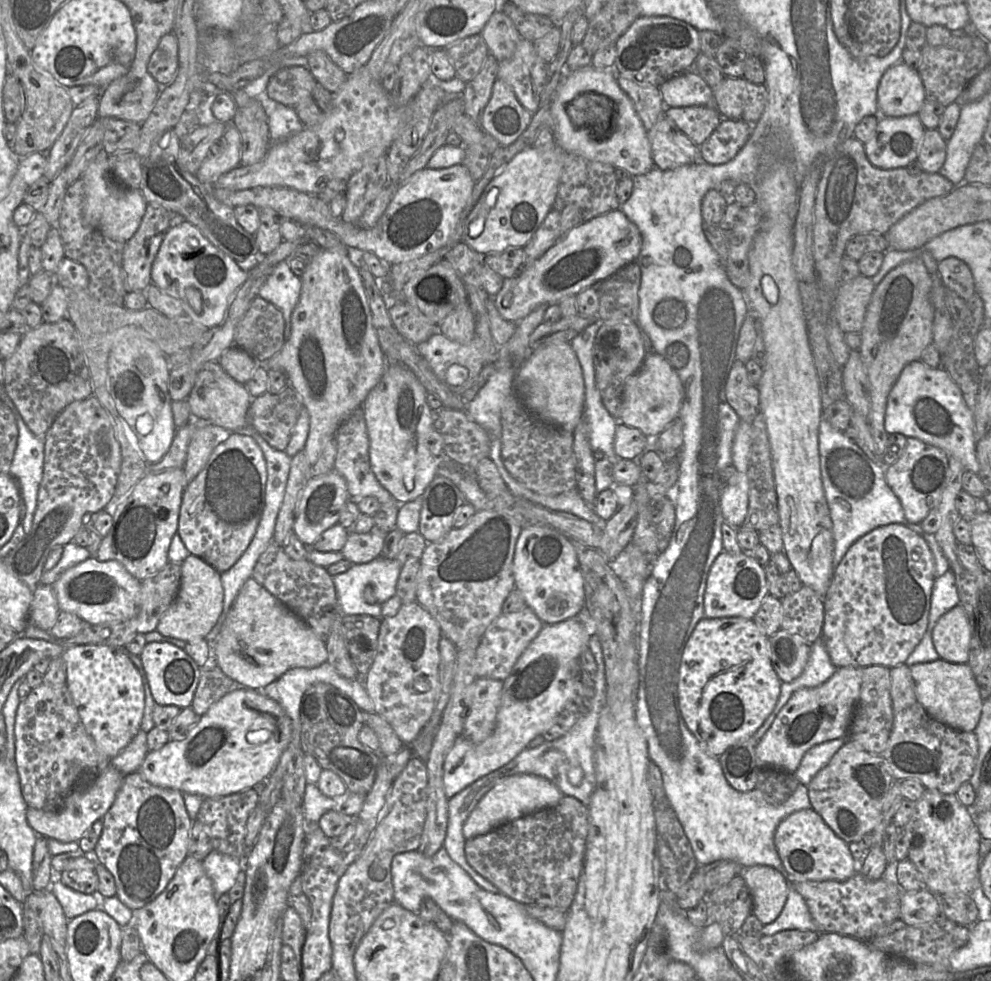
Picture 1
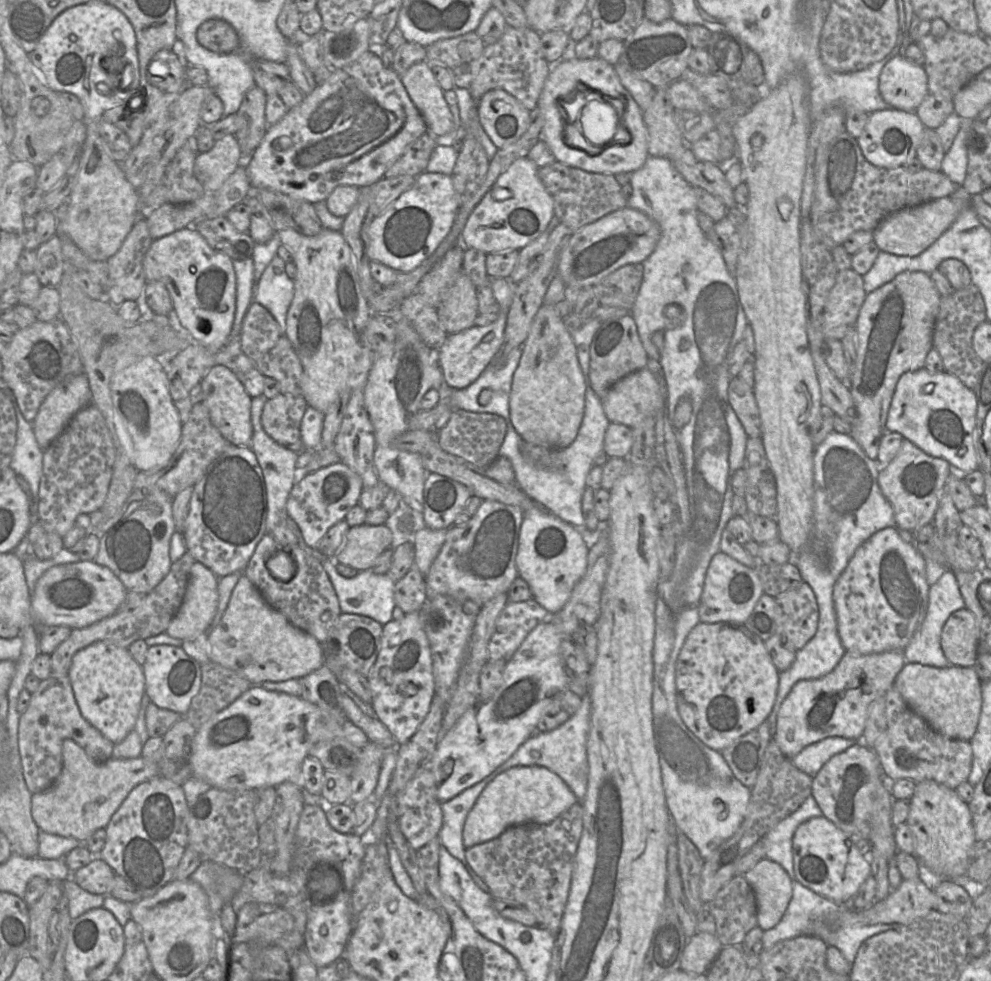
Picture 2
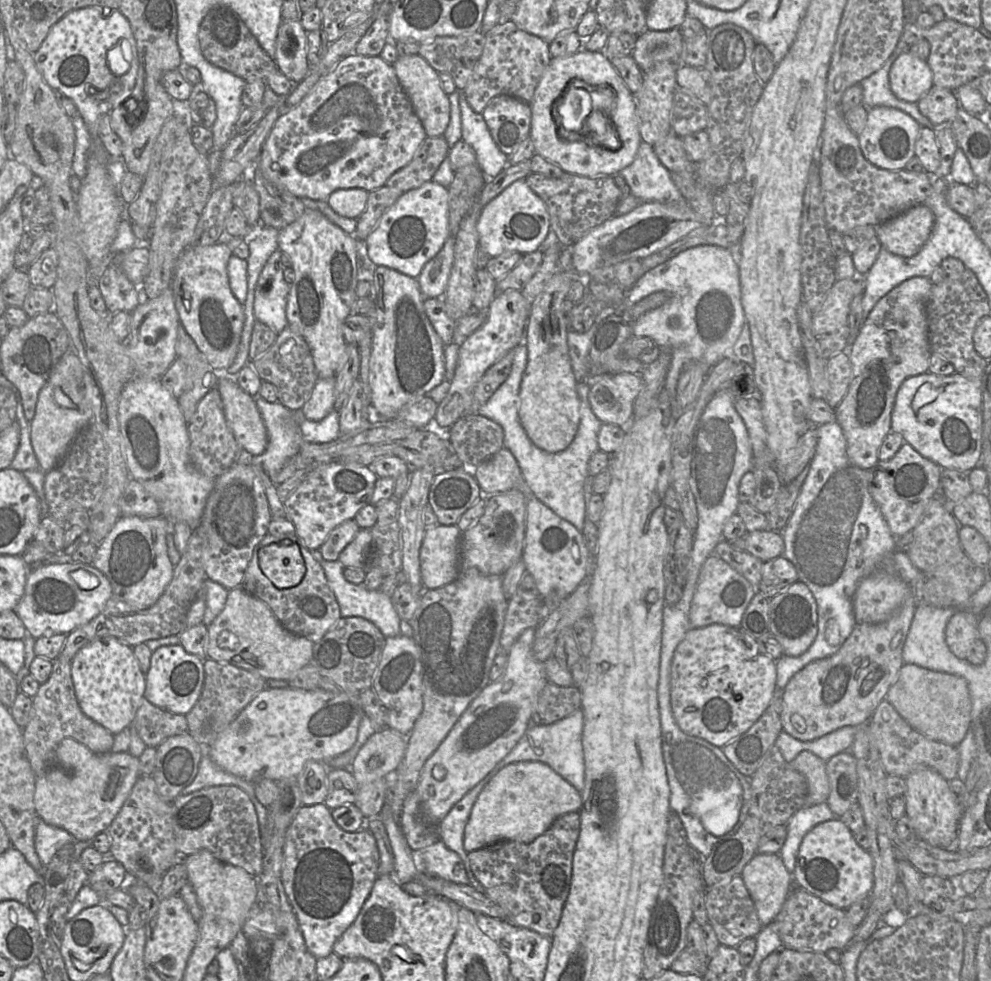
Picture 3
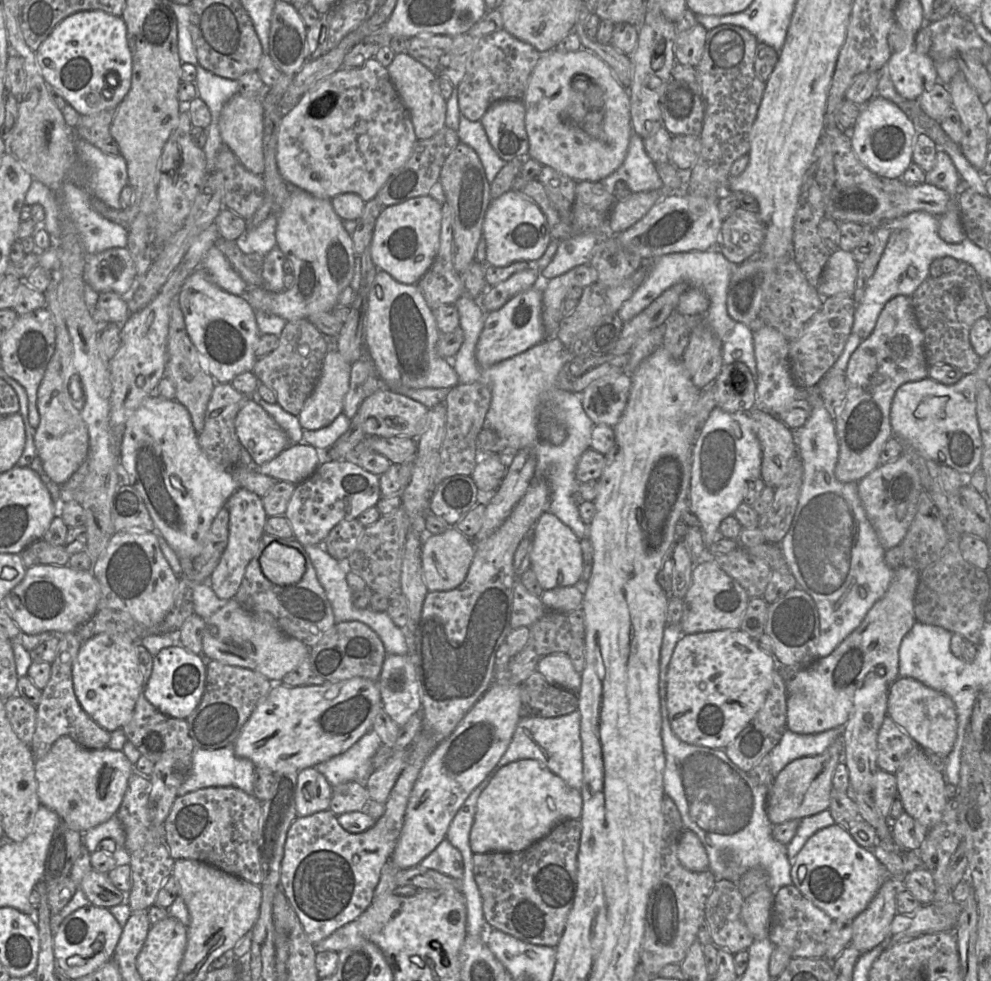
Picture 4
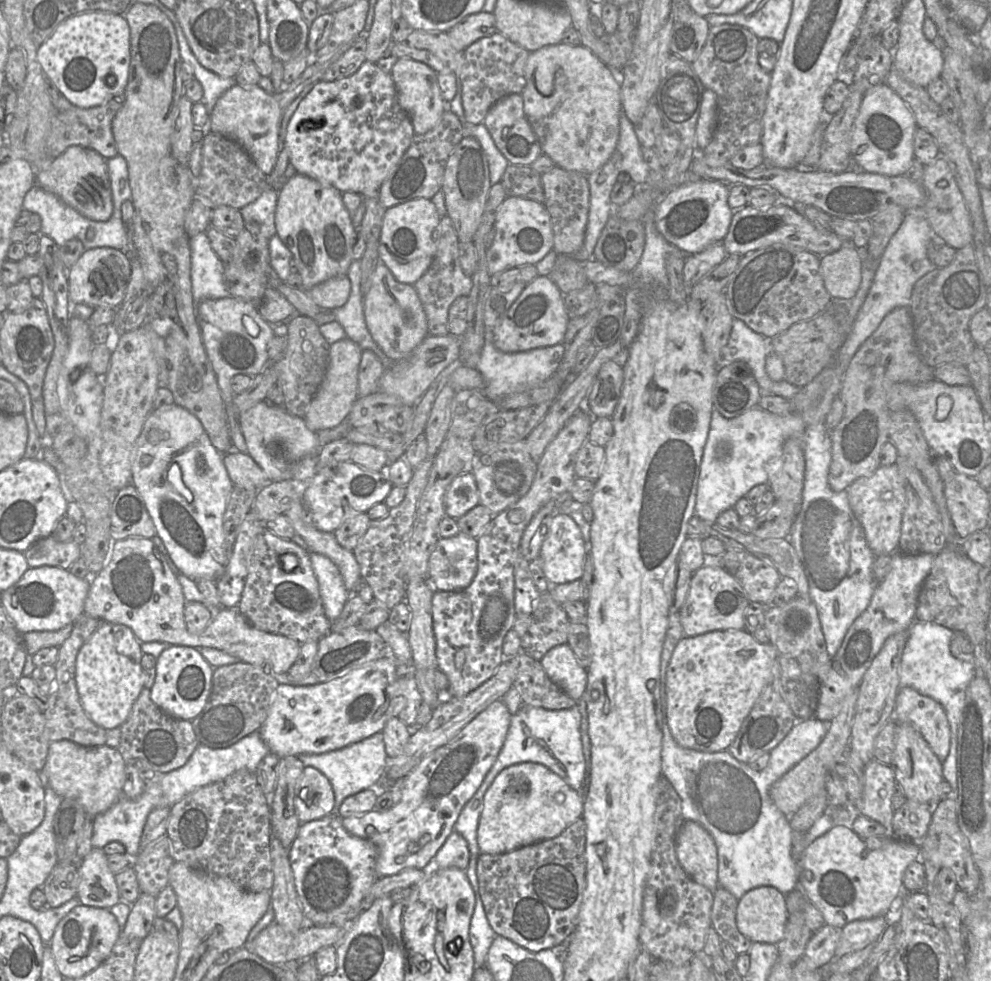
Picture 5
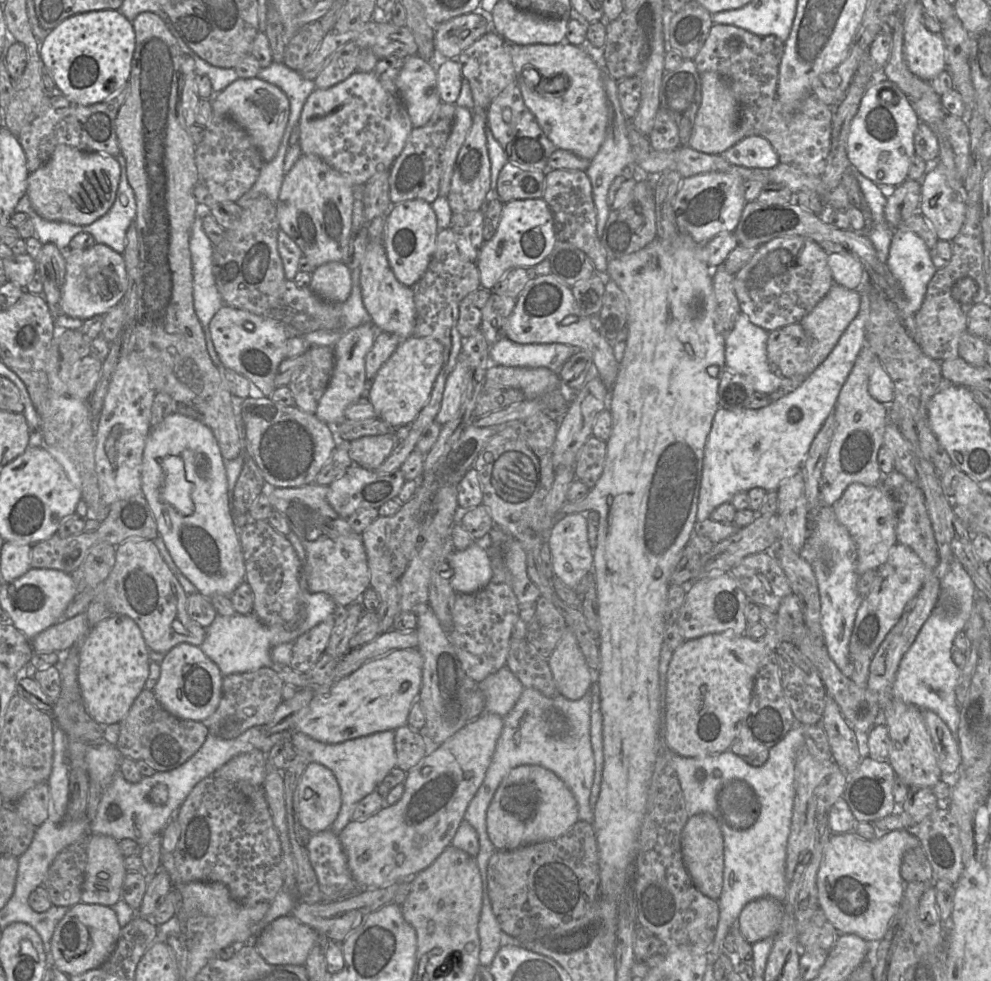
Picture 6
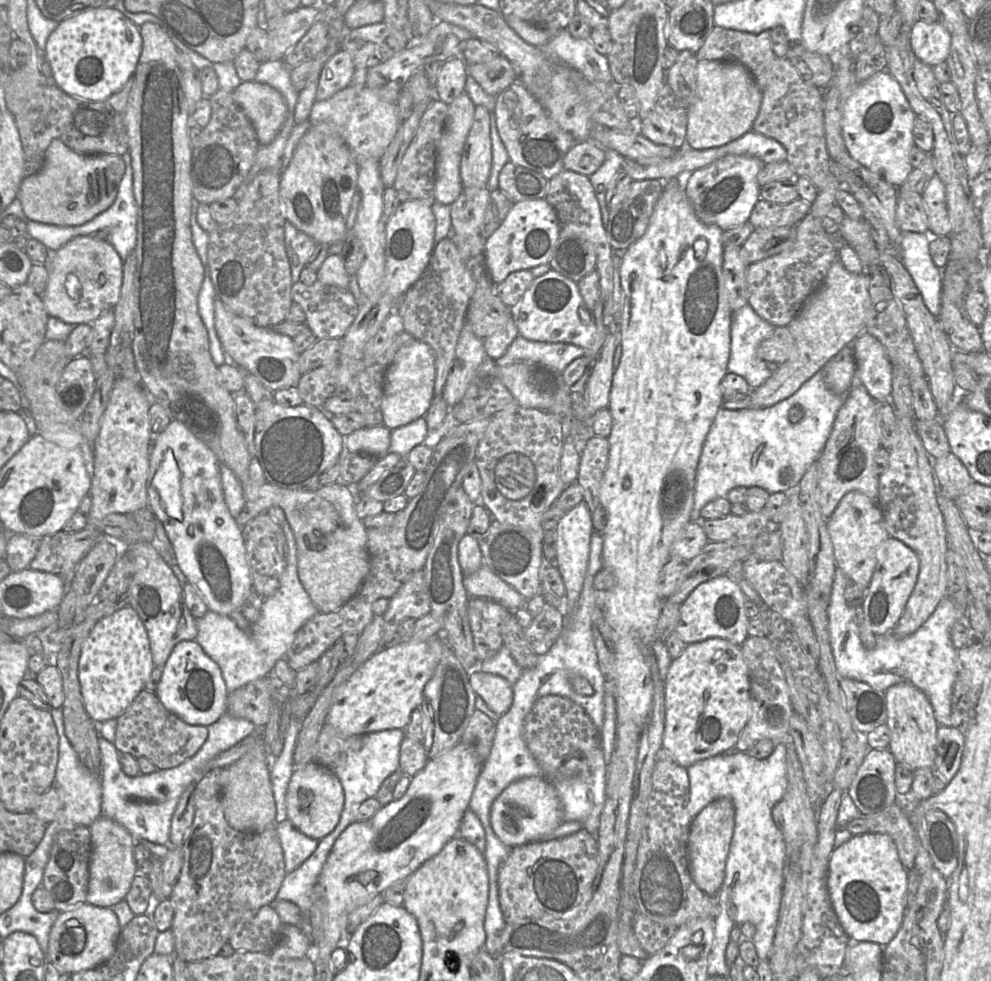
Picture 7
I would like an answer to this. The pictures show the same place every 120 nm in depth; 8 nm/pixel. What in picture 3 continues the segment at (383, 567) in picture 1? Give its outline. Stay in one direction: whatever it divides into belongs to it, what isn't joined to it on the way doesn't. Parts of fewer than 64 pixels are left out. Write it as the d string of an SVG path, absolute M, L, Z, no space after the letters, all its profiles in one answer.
M319 549L310 551L314 559L324 570L328 585L334 593L340 607L340 614L345 617L362 617L372 622L386 637L396 637L401 634L400 617L393 607L391 597L378 590L368 590L362 584L348 582L343 575L342 563L338 560L327 561L323 558Z

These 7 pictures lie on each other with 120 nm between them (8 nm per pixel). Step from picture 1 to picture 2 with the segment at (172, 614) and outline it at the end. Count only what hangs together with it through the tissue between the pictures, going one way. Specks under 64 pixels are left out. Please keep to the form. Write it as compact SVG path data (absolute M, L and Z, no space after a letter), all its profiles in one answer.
M201 562L192 565L183 602L165 632L167 635L184 640L206 631L217 612L218 579Z

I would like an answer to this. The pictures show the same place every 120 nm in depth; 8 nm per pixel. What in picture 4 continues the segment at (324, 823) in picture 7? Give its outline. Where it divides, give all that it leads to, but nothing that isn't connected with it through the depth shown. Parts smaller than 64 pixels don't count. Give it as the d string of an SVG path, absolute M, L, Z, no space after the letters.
M315 767L298 772L296 786L296 810L300 817L329 809L332 787Z

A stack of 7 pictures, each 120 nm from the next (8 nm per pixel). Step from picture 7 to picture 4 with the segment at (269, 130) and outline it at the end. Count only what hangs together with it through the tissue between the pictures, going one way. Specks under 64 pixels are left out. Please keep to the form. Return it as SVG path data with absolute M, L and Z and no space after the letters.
M257 95L232 96L222 107L218 127L224 146L227 146L241 164L257 176L262 176L265 164L263 154L264 108L262 99Z

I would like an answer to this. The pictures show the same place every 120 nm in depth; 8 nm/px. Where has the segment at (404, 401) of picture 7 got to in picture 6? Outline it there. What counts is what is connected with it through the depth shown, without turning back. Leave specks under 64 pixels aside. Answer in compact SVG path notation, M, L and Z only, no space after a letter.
M411 336L402 340L369 382L369 400L377 417L393 428L410 425L427 403L443 360L443 346L434 338Z

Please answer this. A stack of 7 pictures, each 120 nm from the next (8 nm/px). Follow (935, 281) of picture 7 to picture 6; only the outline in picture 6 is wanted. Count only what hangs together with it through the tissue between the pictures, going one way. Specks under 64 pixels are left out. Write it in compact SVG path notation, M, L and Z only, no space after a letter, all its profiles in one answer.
M895 229L886 264L902 288L906 299L903 308L905 313L915 314L920 309L928 283L937 270L930 249L916 233Z

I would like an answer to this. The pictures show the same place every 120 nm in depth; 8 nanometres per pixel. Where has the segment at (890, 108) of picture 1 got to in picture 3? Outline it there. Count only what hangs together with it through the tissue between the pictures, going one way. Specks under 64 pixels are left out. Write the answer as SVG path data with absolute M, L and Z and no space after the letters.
M908 50L902 52L889 70L893 94L905 102L917 103L933 86L932 71L926 60Z

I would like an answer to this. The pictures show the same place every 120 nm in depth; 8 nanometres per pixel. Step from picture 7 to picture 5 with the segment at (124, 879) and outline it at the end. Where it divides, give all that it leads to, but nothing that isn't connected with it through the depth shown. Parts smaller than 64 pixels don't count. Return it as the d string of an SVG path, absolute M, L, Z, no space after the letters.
M94 848L82 860L77 896L81 904L110 909L121 901L115 874L109 869L107 855Z

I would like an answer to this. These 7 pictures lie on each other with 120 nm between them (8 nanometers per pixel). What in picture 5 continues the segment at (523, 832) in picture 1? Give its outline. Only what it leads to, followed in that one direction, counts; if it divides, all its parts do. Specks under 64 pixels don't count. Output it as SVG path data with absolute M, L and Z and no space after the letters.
M581 816L557 837L501 854L480 854L476 868L479 893L494 932L531 952L551 949L562 955L564 944L576 928L586 888L585 844L586 824Z

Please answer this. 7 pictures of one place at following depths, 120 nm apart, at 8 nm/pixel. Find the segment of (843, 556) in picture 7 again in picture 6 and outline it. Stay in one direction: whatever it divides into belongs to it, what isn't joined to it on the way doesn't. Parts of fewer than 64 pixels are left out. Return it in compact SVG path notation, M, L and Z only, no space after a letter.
M855 482L845 489L833 510L839 523L848 530L855 542L859 575L868 570L877 570L887 561L891 548L898 542L896 538L898 505L894 497L882 483L866 486Z

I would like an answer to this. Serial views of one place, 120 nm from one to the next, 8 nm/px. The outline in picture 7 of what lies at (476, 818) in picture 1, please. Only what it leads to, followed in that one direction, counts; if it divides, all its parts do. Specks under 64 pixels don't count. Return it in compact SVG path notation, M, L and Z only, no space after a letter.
M543 777L522 778L506 787L491 807L491 826L497 837L514 848L542 841L563 822L563 807L554 783Z

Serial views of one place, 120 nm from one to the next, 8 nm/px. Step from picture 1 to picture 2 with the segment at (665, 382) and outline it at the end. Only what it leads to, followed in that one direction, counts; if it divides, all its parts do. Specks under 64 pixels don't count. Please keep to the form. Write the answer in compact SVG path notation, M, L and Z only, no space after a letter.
M643 368L617 381L600 400L610 423L623 424L633 430L644 419L657 417L664 409L665 387L648 368Z

